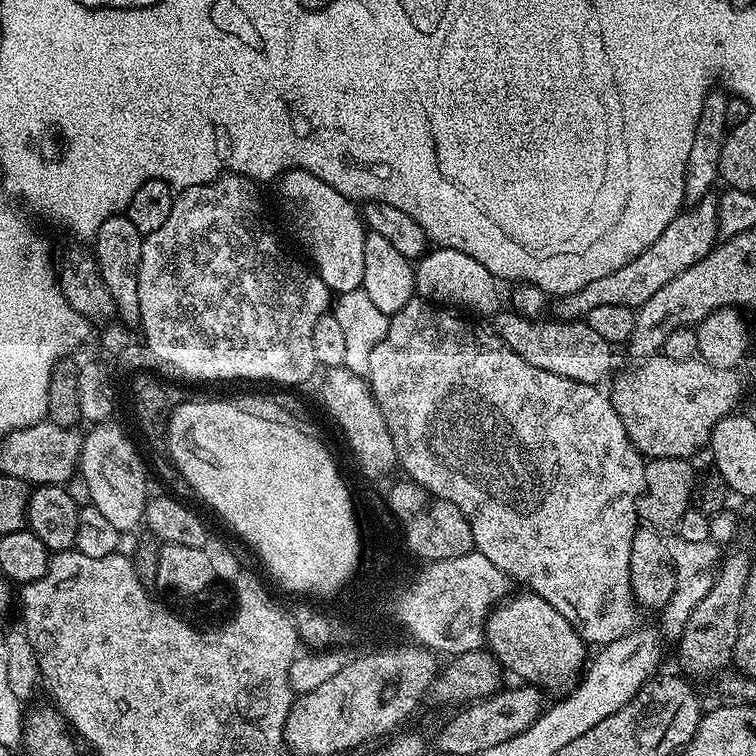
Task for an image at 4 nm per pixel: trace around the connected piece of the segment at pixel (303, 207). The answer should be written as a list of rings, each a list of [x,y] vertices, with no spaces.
[[[301,168],[285,172],[279,177],[279,184],[284,212],[289,222],[296,227],[297,238],[306,242],[306,248],[312,255],[311,267],[334,294],[361,288],[366,270],[368,237],[361,209],[353,201],[338,194],[334,186]]]

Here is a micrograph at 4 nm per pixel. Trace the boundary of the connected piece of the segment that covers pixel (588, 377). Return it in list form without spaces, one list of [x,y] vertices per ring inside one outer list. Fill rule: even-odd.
[[[515,310],[496,312],[494,322],[494,330],[503,338],[506,346],[518,354],[518,358],[530,362],[530,366],[538,366],[538,370],[558,374],[558,378],[599,385],[600,379],[612,368],[614,345],[602,338],[588,322],[568,320],[547,324],[544,318],[521,316]]]

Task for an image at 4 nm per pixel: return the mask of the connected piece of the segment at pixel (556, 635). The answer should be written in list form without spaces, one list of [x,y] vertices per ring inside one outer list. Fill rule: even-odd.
[[[521,591],[521,596],[513,595],[505,599],[492,609],[486,621],[486,644],[492,655],[495,656],[501,669],[513,672],[521,676],[523,683],[528,686],[535,686],[545,693],[560,692],[556,694],[568,694],[576,687],[582,676],[582,669],[586,664],[584,651],[586,645],[584,639],[572,629],[572,624],[566,618],[550,606],[541,596],[535,596],[533,592]]]

